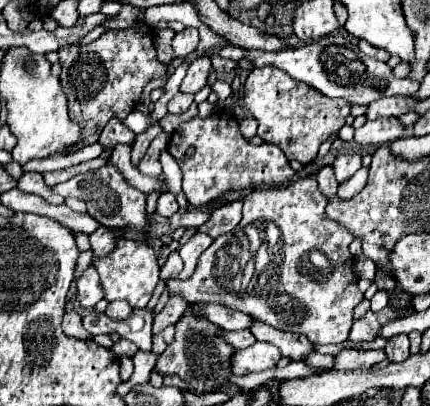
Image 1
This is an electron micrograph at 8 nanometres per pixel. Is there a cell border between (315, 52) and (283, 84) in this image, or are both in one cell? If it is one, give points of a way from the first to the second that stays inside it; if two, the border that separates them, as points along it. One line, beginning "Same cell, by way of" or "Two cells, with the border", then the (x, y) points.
Two cells, with the border (255, 68), (274, 65), (274, 67), (286, 71), (290, 77), (307, 83), (316, 91), (319, 91), (319, 94), (332, 99), (342, 98), (351, 104)

